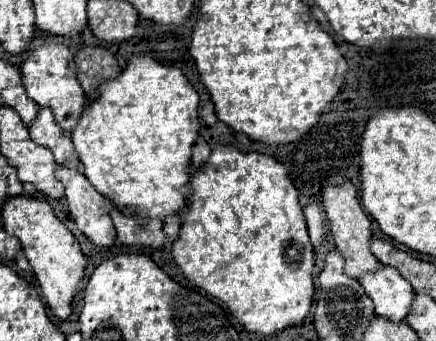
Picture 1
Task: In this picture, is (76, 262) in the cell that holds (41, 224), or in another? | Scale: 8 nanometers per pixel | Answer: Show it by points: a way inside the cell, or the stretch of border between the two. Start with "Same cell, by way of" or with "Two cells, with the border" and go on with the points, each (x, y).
Same cell, by way of (52, 247)

